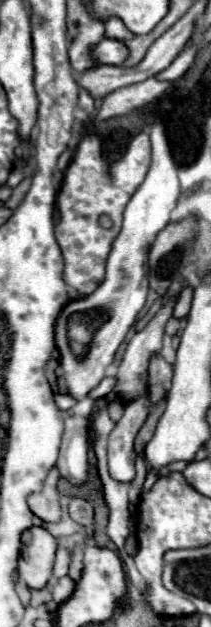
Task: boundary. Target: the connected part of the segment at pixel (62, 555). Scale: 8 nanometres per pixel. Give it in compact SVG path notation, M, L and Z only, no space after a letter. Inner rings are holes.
M59 545L59 547L57 547L57 561L55 561L53 577L63 577L63 575L67 575L69 563L71 563L71 551Z

